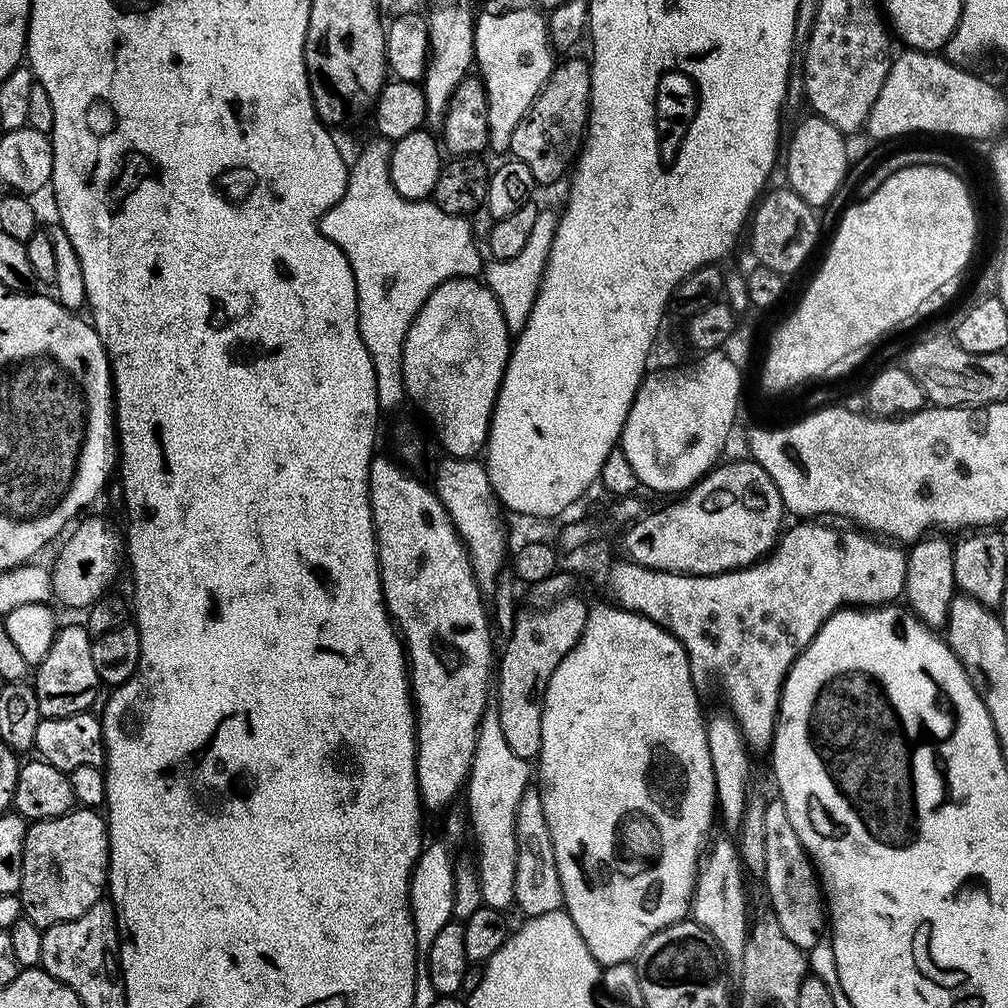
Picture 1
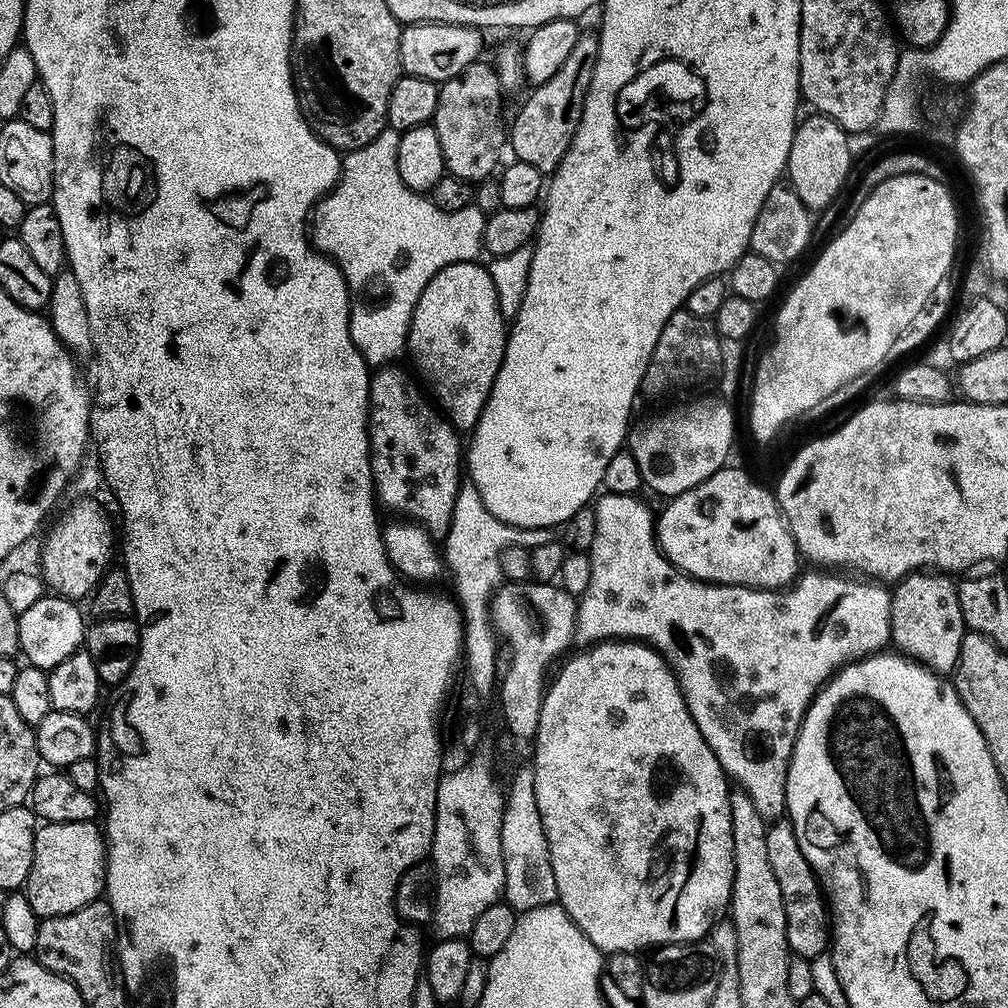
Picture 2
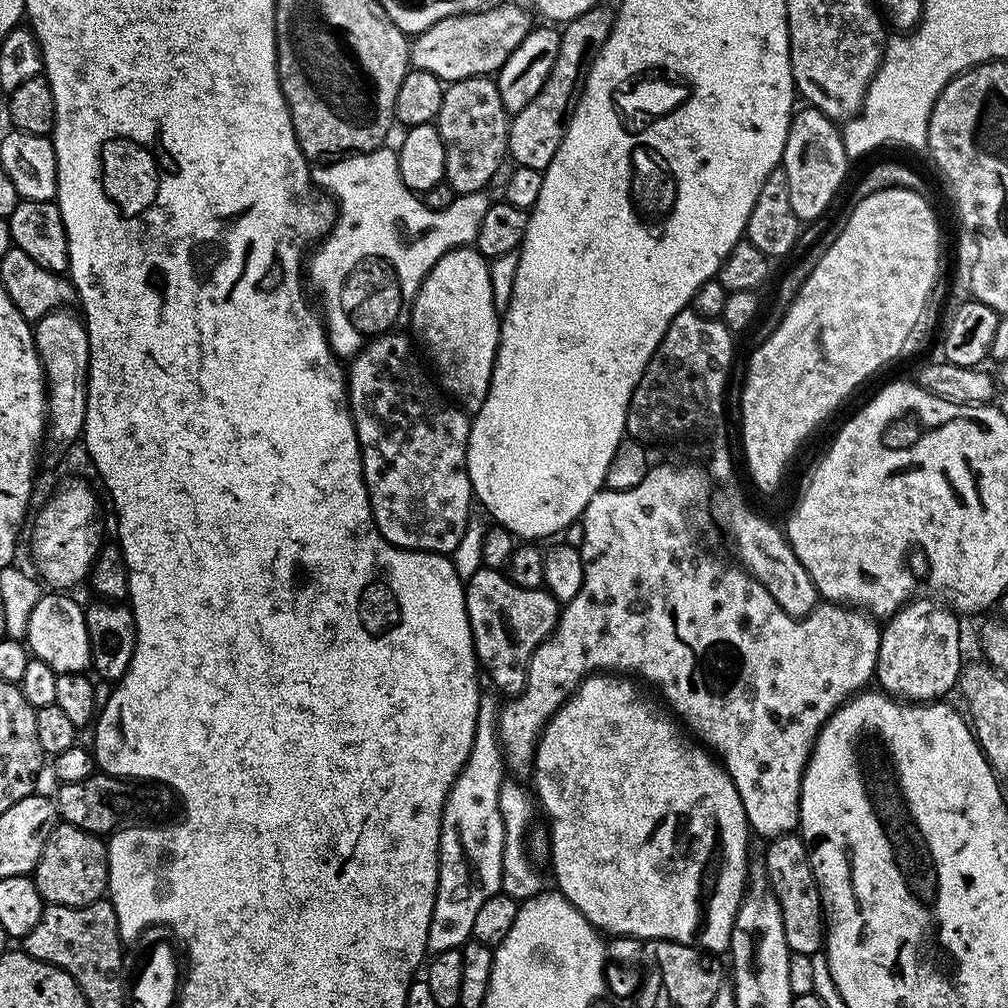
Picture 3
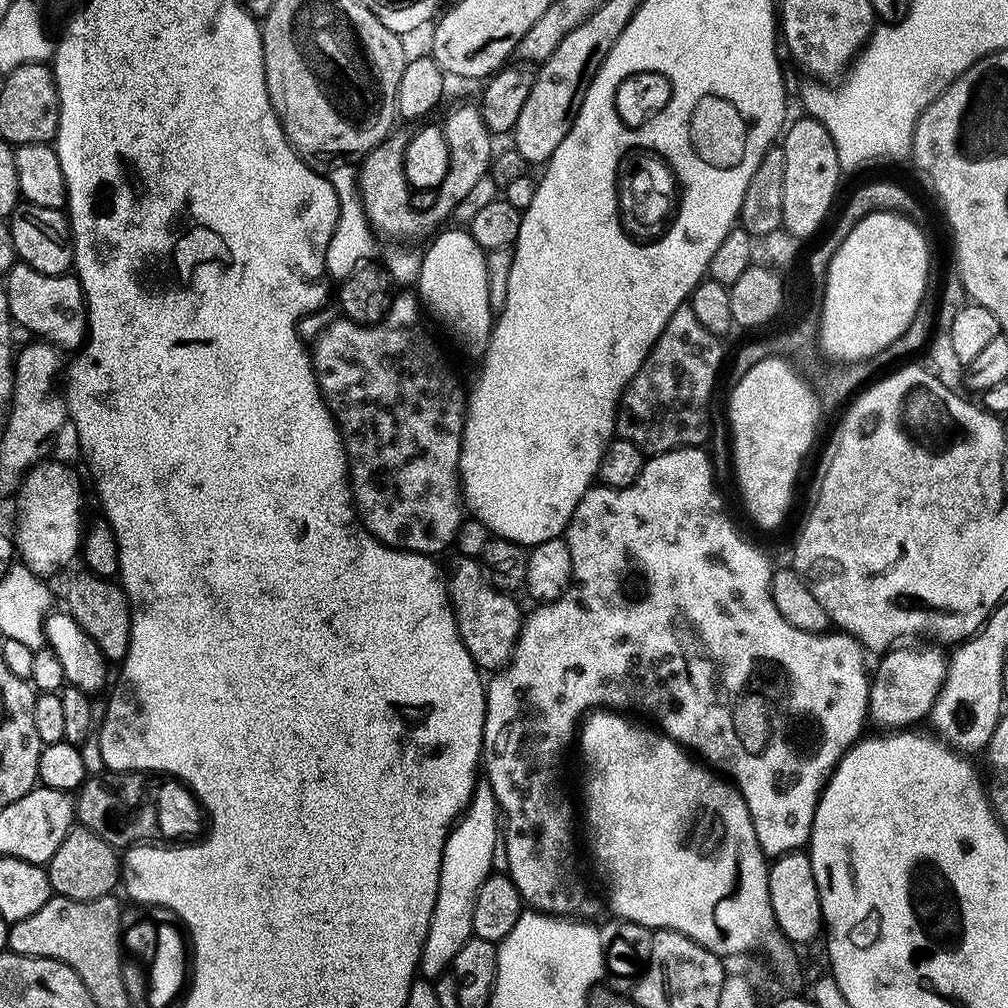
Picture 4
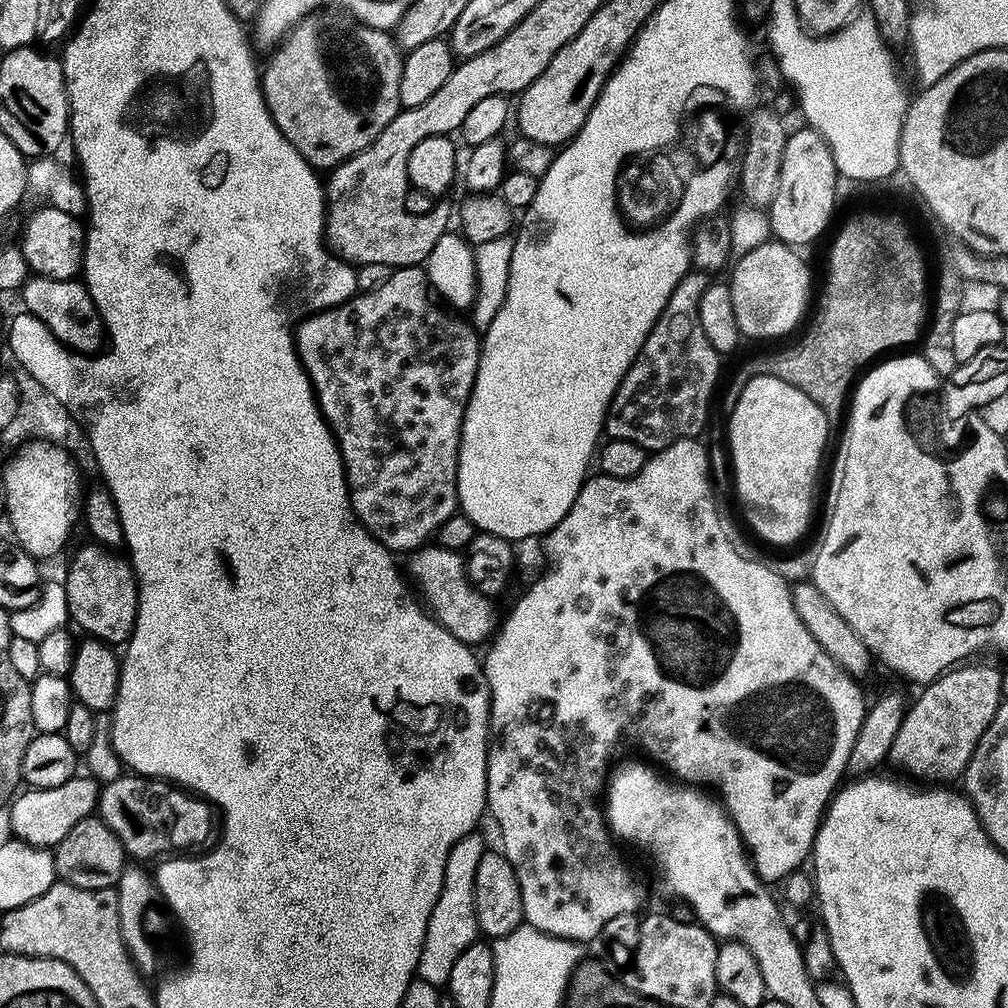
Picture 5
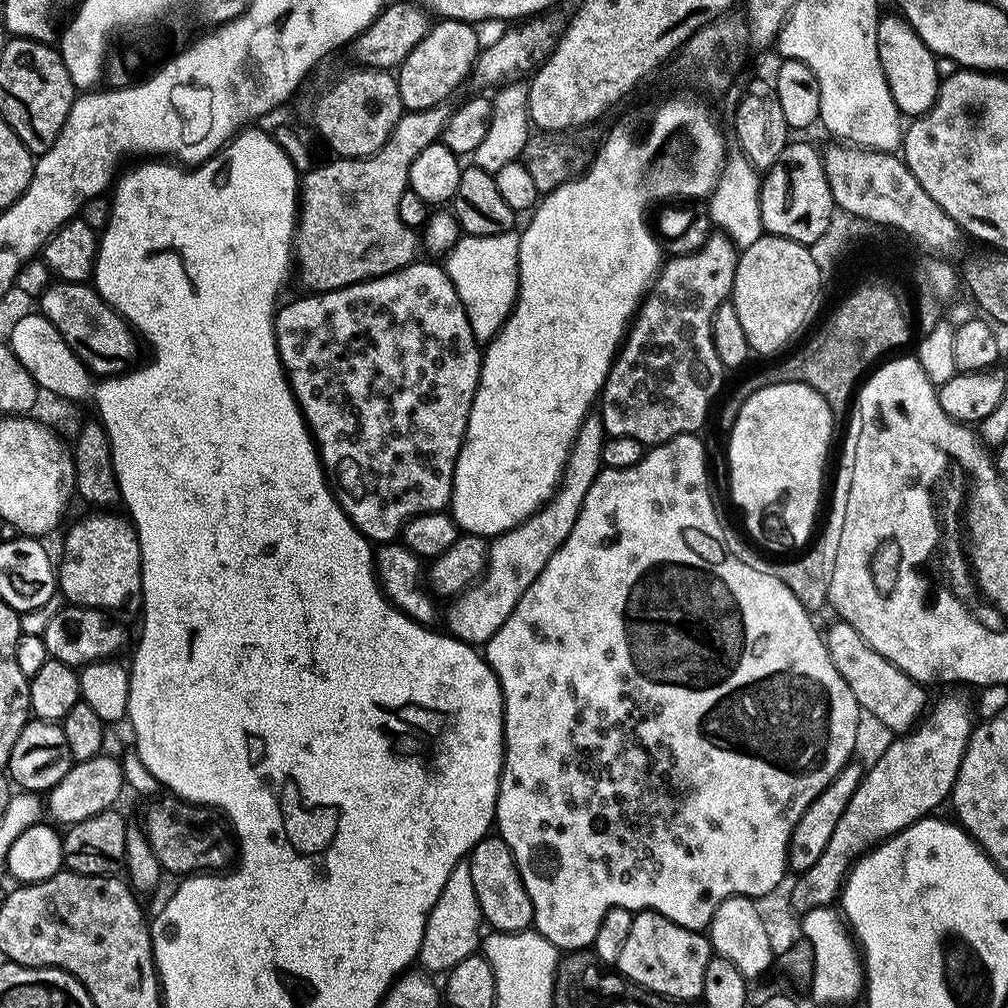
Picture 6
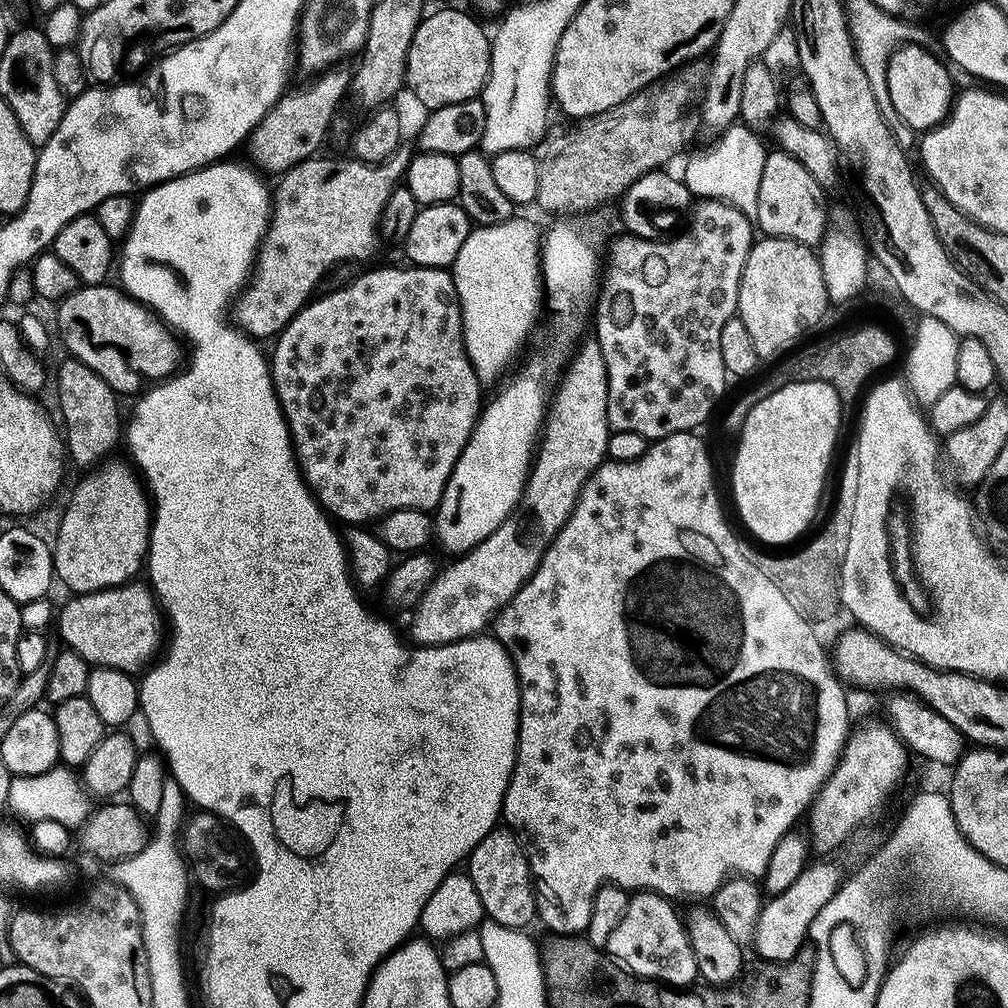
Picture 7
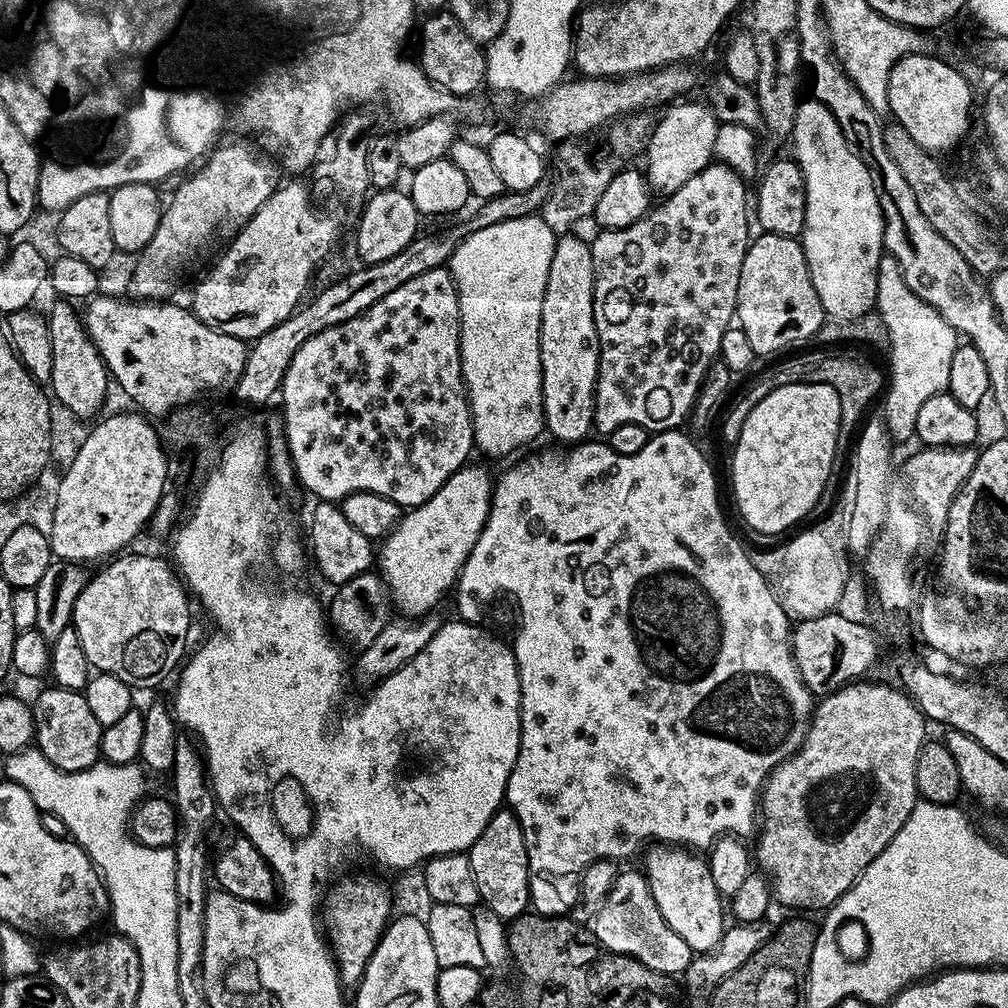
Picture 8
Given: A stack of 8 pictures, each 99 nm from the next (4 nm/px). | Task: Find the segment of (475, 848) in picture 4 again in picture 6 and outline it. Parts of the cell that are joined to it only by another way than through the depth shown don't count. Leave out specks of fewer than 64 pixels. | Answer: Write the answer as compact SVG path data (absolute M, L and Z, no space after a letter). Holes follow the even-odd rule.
M467 862L454 866L450 870L450 878L446 878L446 886L442 886L442 894L438 894L438 902L428 911L426 930L422 934L422 946L418 964L425 973L440 972L447 974L462 958L477 955L482 944L482 917L478 906L478 894L474 894L474 881L470 878L470 866Z

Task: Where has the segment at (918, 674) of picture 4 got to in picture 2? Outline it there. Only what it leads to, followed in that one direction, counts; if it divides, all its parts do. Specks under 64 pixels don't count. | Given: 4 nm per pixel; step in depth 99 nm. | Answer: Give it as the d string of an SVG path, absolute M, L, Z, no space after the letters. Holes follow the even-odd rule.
M921 570L905 576L892 592L891 643L896 643L895 647L903 655L941 674L955 669L966 631L956 585L957 581L951 575L939 570Z

